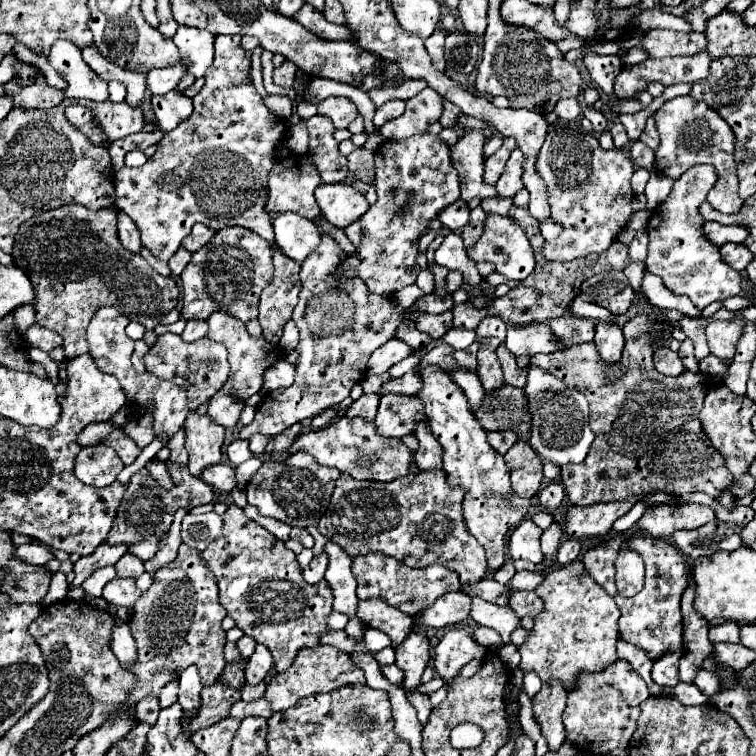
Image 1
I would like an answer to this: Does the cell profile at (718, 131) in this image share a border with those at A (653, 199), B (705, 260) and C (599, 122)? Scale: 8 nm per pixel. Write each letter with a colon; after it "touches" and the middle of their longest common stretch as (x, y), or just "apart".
A: touches (664, 174)
B: touches (702, 163)
C: apart

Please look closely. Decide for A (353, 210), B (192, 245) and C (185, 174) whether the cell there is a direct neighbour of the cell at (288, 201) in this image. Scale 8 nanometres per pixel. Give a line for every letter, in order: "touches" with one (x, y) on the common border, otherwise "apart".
A: touches (316, 199)
B: apart
C: touches (268, 190)

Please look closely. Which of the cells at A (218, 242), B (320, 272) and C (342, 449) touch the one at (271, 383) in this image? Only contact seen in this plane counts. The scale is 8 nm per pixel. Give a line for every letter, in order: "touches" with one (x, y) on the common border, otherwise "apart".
A: apart
B: touches (286, 387)
C: apart

